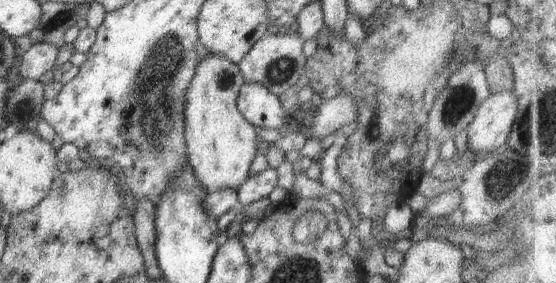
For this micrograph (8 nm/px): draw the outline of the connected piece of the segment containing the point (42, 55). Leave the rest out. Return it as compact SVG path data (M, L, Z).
M48 42L31 43L31 46L24 49L22 62L18 66L18 72L23 79L39 81L42 74L55 67L58 48Z

